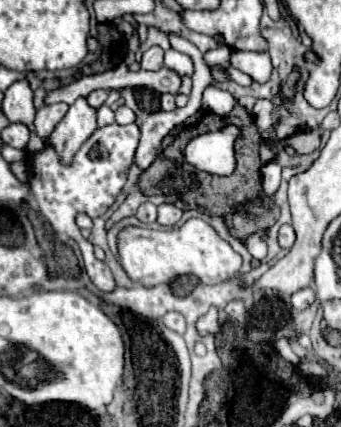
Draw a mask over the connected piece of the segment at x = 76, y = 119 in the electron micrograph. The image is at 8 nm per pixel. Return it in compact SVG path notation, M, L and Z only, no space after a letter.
M80 97L74 105L70 105L66 117L56 125L48 141L54 149L58 149L62 161L72 161L72 155L96 129L96 109L88 105L86 97Z

